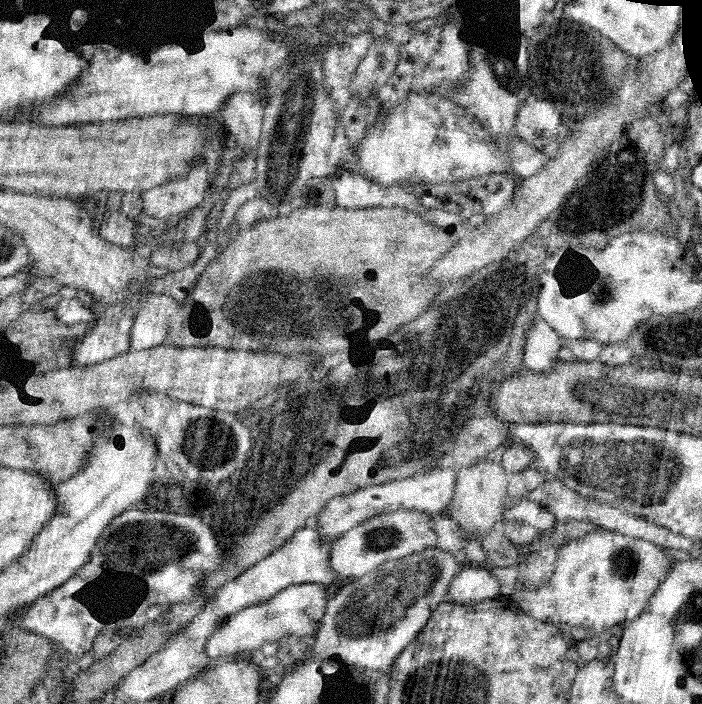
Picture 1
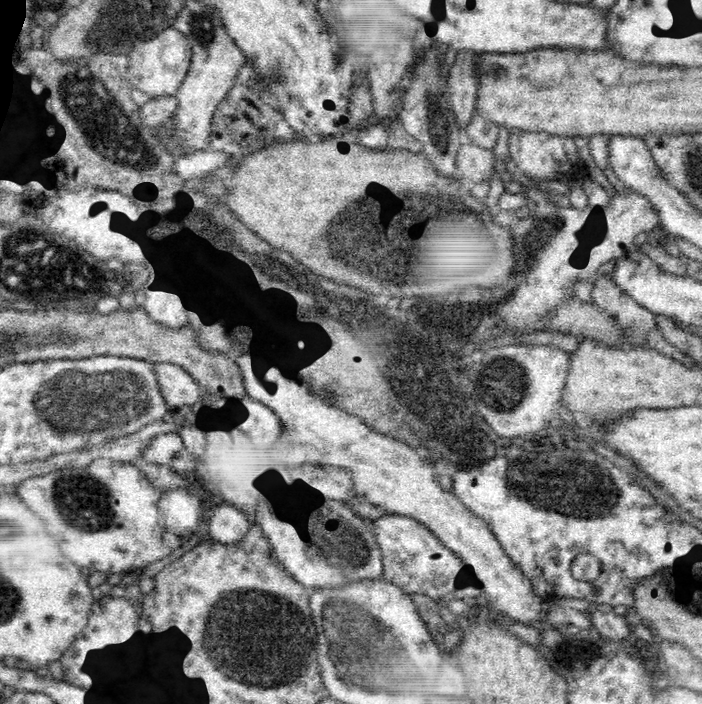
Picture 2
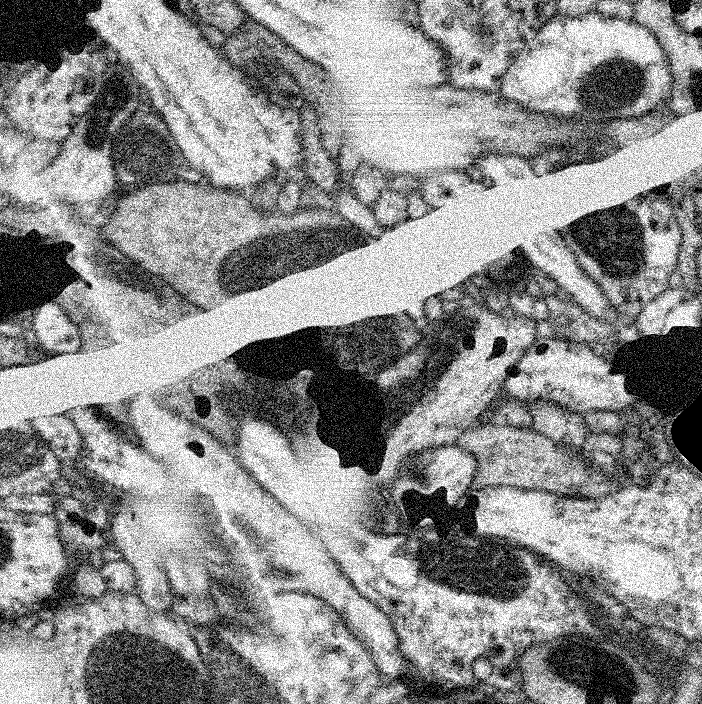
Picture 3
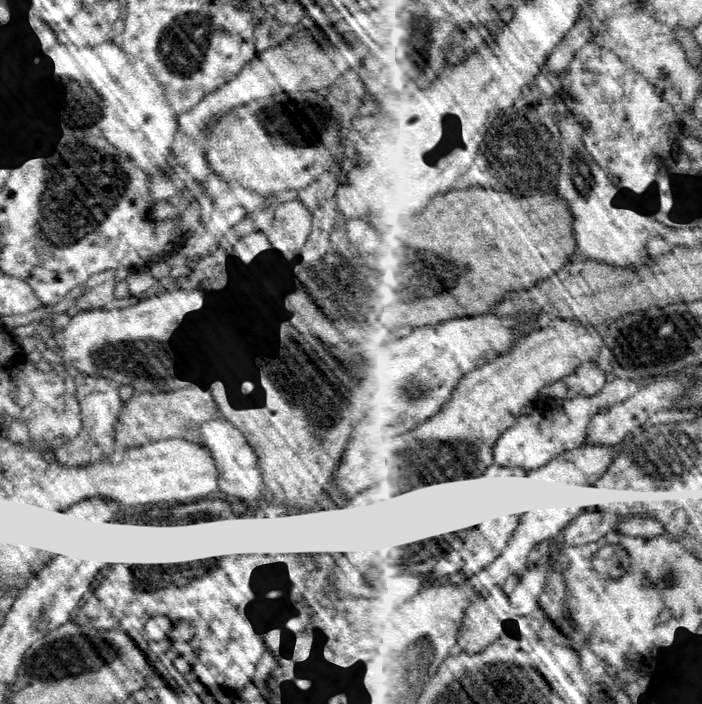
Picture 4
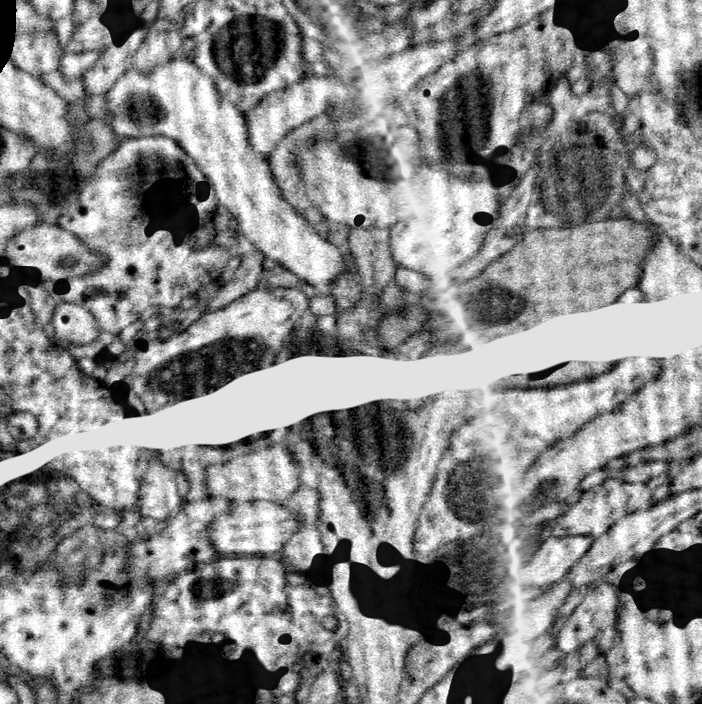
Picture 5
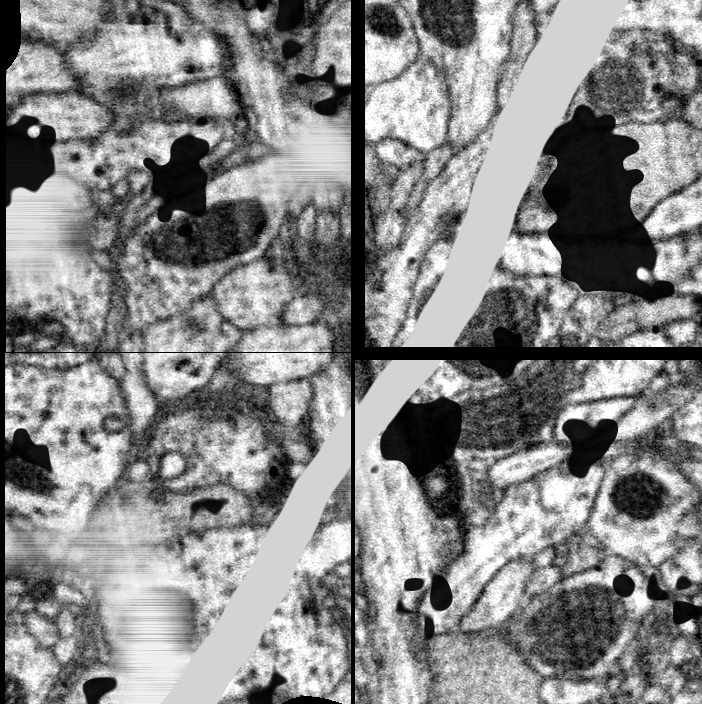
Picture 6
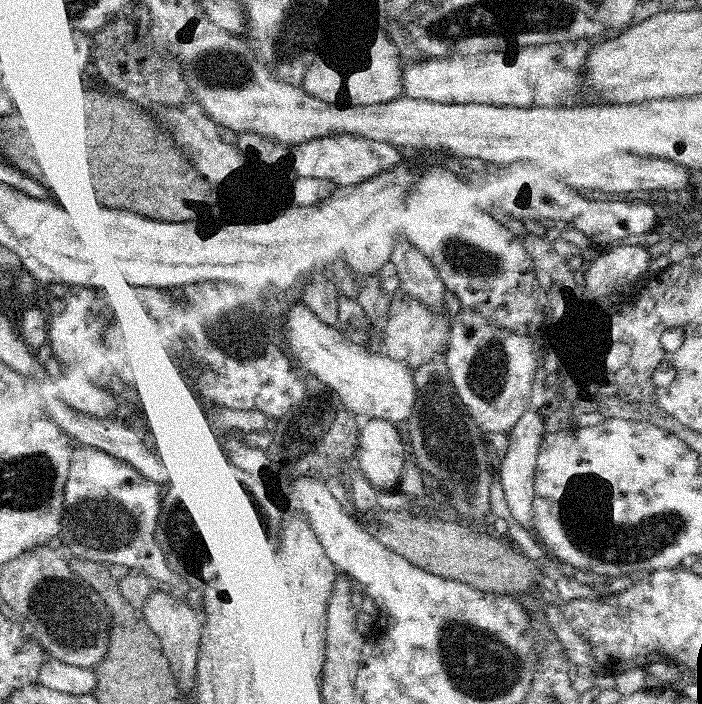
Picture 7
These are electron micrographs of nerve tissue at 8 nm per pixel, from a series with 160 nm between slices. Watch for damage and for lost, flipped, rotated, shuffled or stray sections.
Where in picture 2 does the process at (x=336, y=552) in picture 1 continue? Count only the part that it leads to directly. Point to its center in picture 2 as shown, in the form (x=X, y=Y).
(x=331, y=481)

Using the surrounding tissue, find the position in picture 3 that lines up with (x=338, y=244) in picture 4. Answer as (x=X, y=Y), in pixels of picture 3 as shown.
(x=320, y=222)

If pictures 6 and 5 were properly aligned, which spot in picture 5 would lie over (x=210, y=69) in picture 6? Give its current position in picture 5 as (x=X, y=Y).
(x=218, y=199)

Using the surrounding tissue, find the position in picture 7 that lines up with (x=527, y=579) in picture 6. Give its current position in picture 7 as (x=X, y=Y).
(x=130, y=576)

